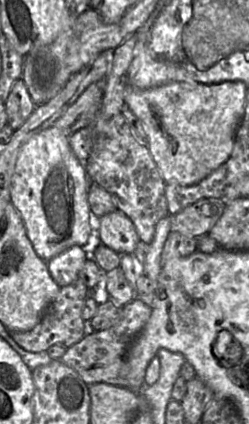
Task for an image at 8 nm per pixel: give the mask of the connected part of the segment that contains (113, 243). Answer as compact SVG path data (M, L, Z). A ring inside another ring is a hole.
M119 209L94 221L101 242L118 254L133 252L140 242L133 222Z

